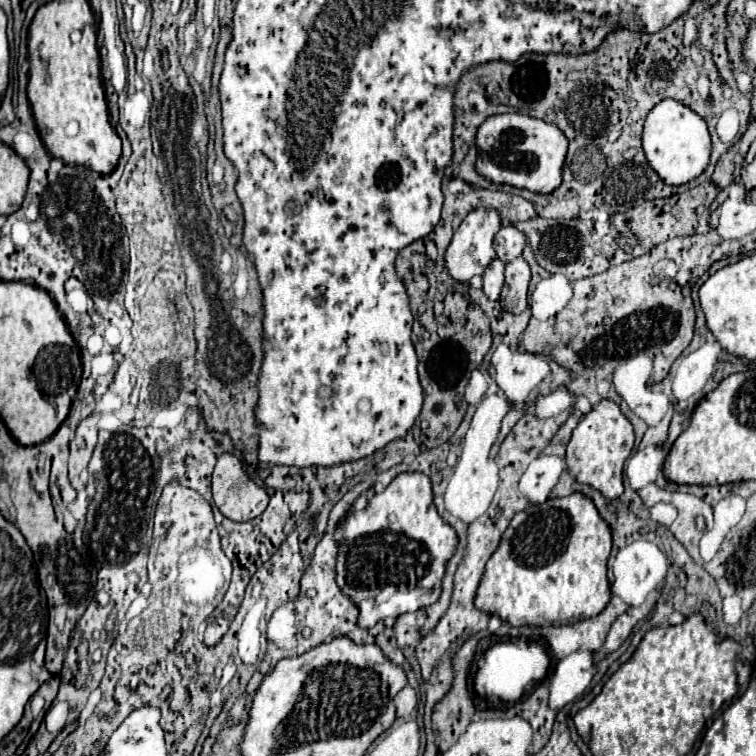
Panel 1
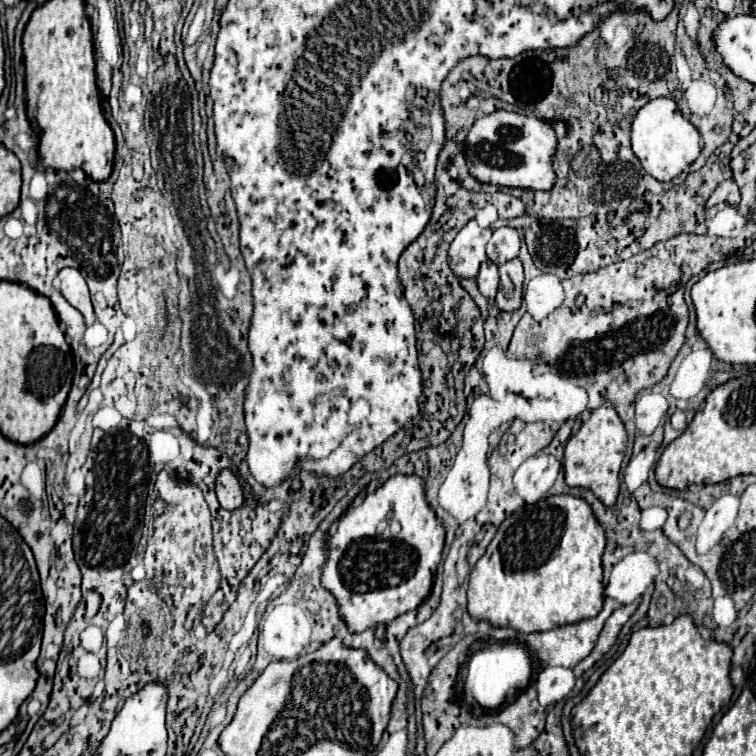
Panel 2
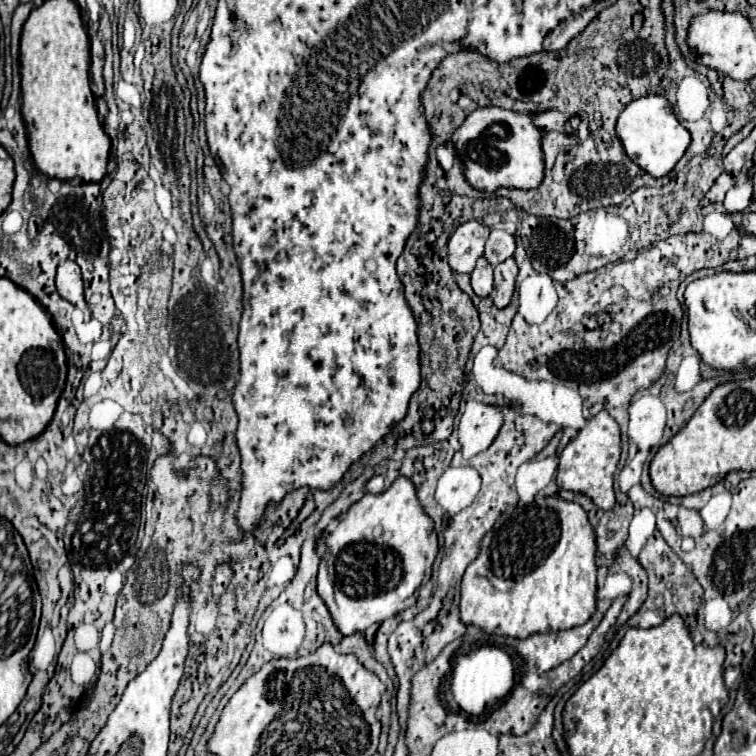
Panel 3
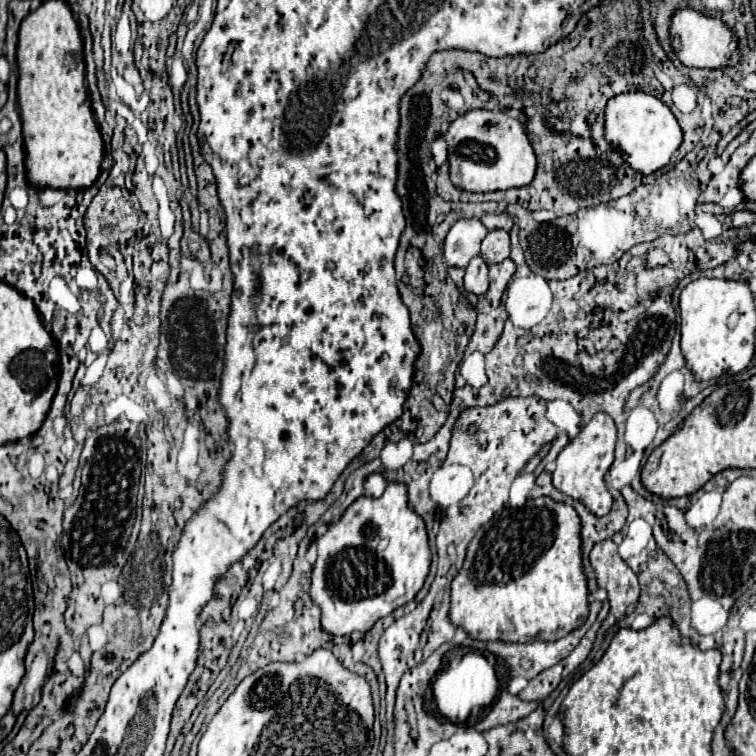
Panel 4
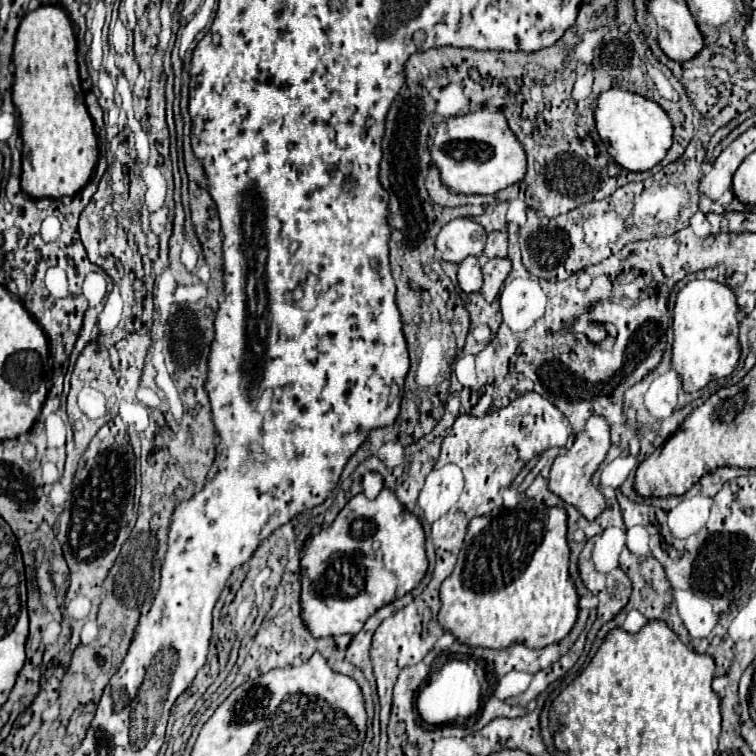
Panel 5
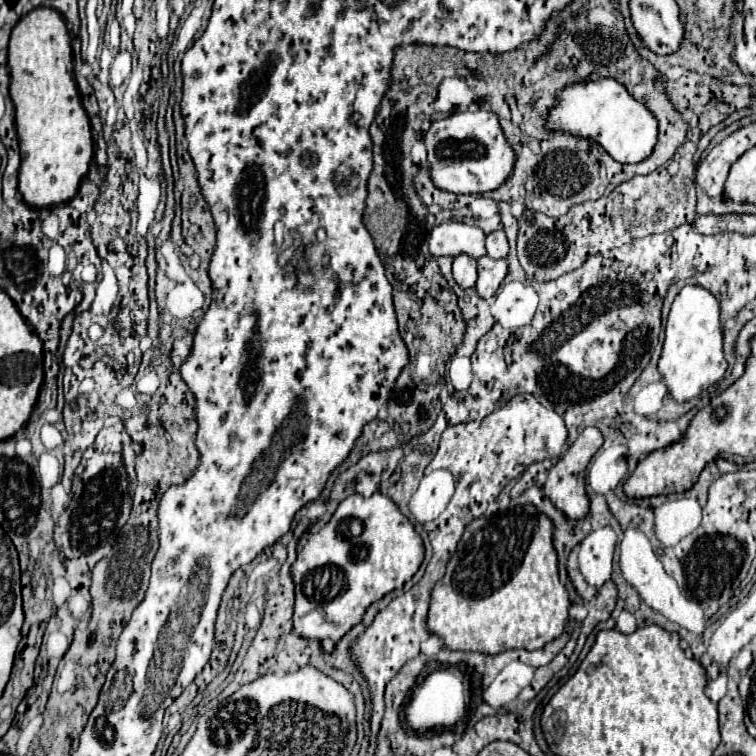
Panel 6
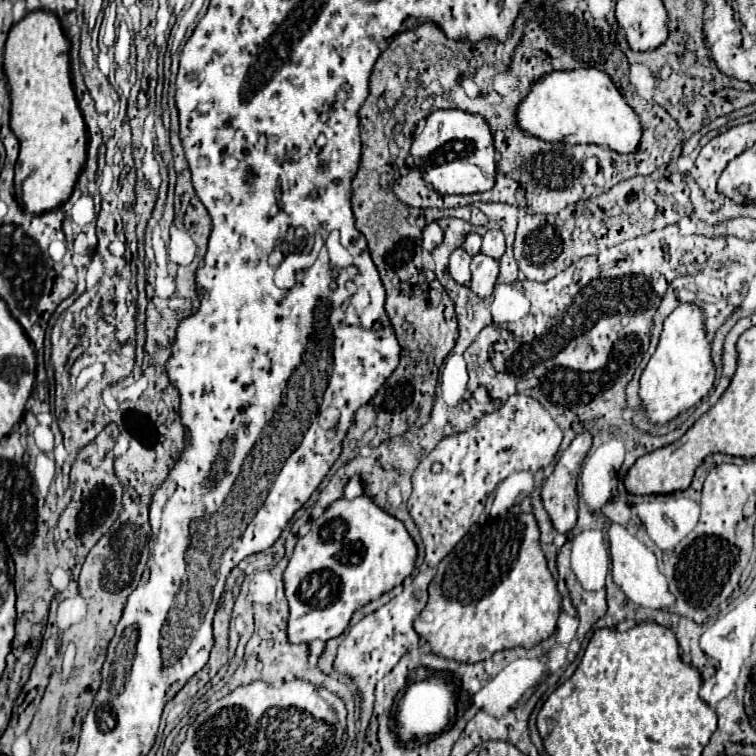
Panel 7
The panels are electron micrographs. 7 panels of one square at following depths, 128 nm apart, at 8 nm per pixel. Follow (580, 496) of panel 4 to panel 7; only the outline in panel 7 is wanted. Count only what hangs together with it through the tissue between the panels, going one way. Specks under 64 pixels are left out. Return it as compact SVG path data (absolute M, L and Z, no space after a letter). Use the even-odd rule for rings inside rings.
M582 432L578 434L572 444L560 454L560 458L556 460L556 466L552 470L552 474L548 476L548 480L544 482L542 486L542 504L550 516L550 522L552 526L560 532L560 534L568 534L574 526L576 526L576 508L578 508L578 494L576 494L576 480L578 480L578 474L580 474L580 466L584 462L584 456L588 454L592 446L592 436L588 432Z

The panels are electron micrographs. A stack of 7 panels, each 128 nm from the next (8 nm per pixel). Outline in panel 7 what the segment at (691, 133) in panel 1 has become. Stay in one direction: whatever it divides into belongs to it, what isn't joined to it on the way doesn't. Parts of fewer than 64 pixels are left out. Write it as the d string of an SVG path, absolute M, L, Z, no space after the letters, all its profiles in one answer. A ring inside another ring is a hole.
M596 68L552 70L534 80L516 108L516 126L540 140L566 144L598 144L628 154L640 142L640 118L620 96L606 72Z

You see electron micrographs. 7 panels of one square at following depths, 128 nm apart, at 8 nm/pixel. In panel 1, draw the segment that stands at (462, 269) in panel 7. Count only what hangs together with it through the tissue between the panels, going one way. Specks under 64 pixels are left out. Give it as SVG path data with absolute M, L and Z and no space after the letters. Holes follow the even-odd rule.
M494 258L488 268L484 270L484 294L490 298L490 300L498 300L500 292L502 292L502 286L504 286L504 262Z

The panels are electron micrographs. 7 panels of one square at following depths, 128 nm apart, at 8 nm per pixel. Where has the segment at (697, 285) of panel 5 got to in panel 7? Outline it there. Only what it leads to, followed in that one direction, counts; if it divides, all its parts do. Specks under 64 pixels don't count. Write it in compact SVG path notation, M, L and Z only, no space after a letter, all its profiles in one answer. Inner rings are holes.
M680 304L666 320L660 334L656 352L650 356L646 370L640 376L638 396L642 410L650 424L668 424L680 412L700 402L712 388L716 376L714 362L710 358L710 342L702 326L700 310L692 304Z

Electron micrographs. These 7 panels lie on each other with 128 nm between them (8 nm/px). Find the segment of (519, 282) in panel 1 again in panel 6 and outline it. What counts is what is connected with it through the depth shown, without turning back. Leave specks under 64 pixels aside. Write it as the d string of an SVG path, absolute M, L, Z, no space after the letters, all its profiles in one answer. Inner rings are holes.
M490 256L478 258L478 282L476 282L476 292L482 298L492 298L502 284L506 276L508 264L506 260L494 260Z

